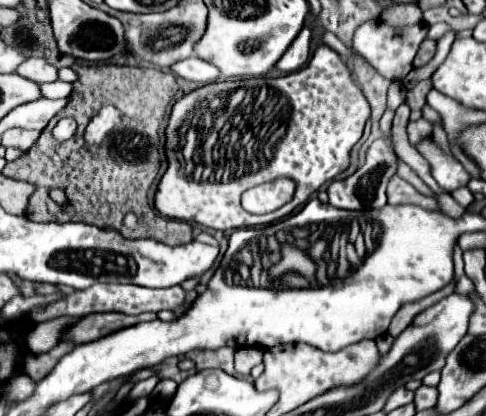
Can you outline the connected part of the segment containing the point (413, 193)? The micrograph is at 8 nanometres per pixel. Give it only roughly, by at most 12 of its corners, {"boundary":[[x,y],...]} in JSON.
{"boundary":[[397,175],[389,181],[389,205],[415,203],[441,211],[433,197],[421,195]]}

